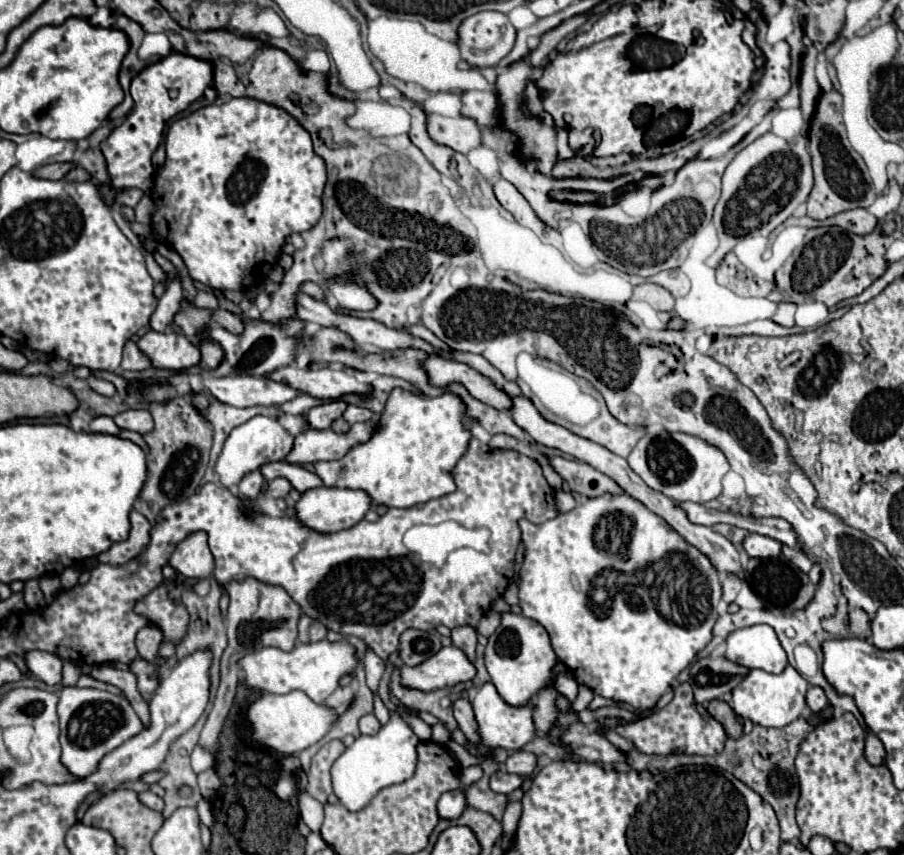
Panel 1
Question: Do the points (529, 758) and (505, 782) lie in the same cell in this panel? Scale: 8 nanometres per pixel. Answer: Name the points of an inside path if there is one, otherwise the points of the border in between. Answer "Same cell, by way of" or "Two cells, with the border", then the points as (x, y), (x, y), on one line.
Two cells, with the border (502, 768), (507, 773), (520, 775), (521, 777), (526, 777), (528, 780)

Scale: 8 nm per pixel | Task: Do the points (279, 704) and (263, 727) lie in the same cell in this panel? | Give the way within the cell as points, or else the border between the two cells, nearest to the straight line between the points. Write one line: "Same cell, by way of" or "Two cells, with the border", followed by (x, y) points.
Same cell, by way of (274, 717)

